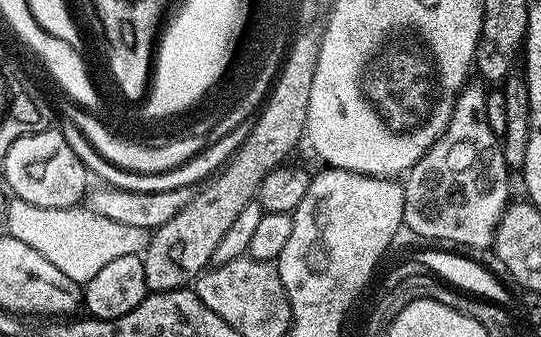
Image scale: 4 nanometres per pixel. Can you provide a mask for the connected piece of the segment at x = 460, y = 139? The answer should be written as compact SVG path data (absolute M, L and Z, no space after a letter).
M472 80L466 81L461 90L457 93L457 99L453 105L453 111L451 112L451 120L447 124L444 132L439 139L433 143L433 145L426 151L426 153L417 161L412 168L406 173L403 185L404 185L404 220L403 224L407 230L411 230L415 235L423 238L429 238L431 240L441 240L443 244L451 244L447 242L454 242L452 244L457 248L465 248L461 246L474 246L475 249L481 250L484 248L492 247L493 245L493 233L497 228L497 221L501 217L502 211L509 205L511 201L511 187L509 184L509 171L510 168L505 163L505 157L501 151L501 143L498 135L491 132L491 124L487 124L487 102L485 96L487 93L486 87L482 85L480 81L472 82Z

